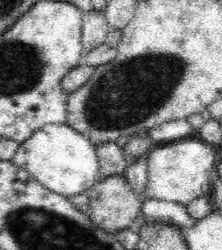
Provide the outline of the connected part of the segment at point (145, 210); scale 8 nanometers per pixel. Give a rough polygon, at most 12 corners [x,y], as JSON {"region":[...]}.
{"region":[[150,198],[133,221],[166,222],[184,230],[193,219],[184,205]]}

